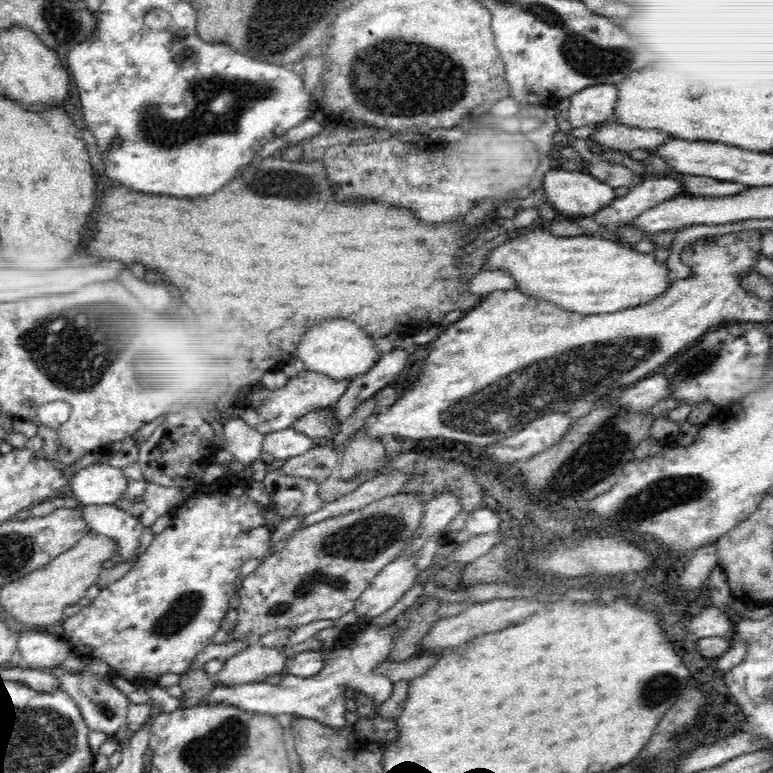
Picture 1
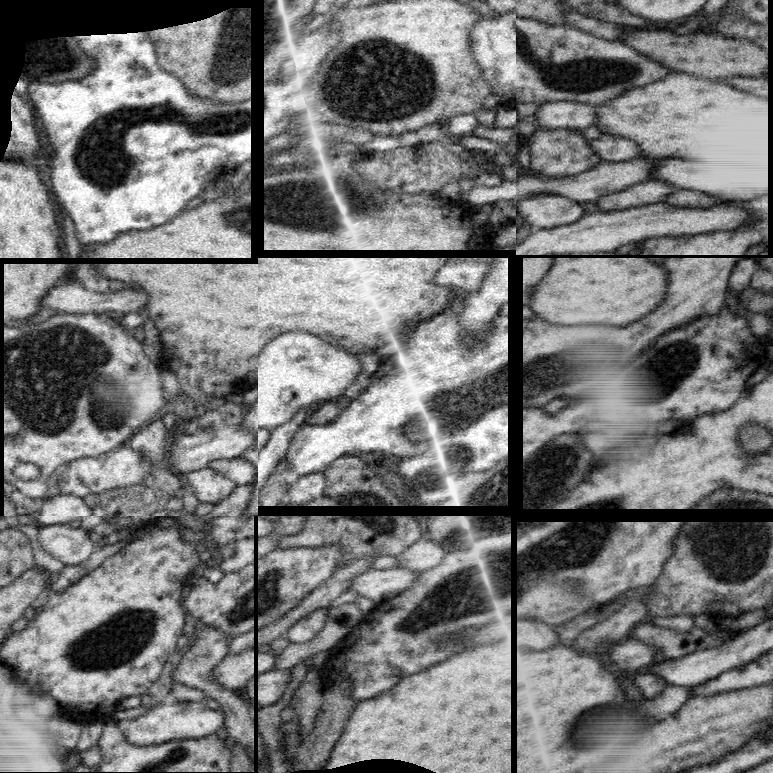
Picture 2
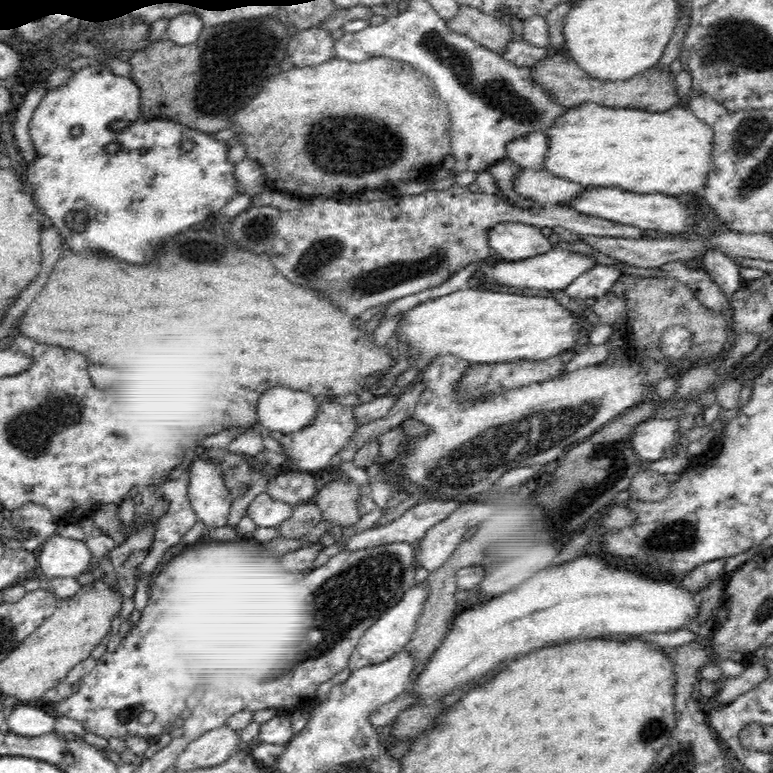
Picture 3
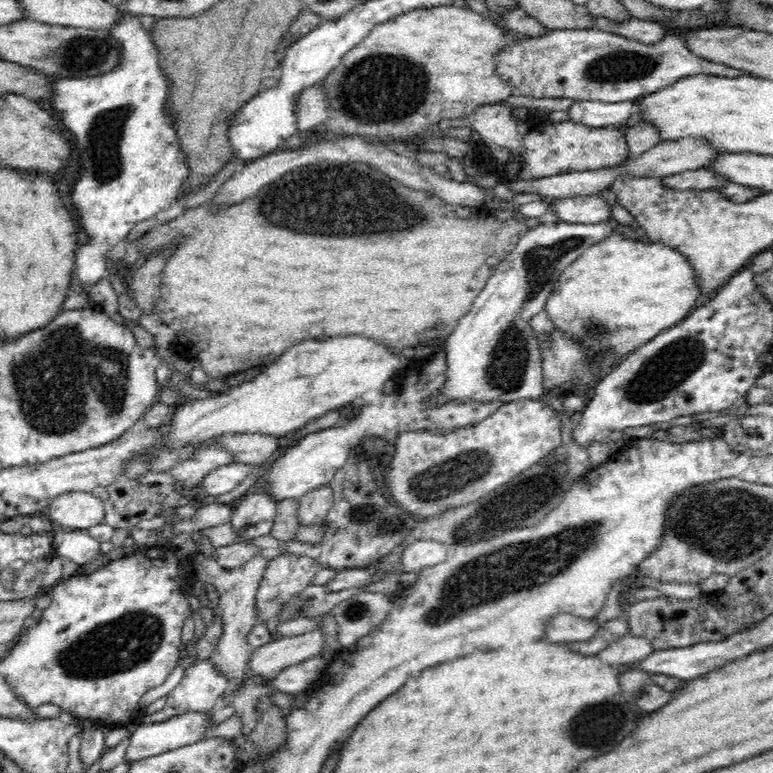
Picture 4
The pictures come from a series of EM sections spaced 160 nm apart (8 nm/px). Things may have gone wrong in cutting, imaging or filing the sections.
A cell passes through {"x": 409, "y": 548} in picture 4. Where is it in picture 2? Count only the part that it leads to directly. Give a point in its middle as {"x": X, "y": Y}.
{"x": 424, "y": 555}

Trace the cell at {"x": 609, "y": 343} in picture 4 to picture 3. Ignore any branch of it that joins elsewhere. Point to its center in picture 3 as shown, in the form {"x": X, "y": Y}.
{"x": 479, "y": 327}

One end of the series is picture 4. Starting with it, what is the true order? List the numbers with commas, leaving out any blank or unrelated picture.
4, 2, 1, 3

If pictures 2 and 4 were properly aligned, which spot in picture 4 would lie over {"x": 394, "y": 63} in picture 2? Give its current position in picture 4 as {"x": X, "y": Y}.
{"x": 386, "y": 73}

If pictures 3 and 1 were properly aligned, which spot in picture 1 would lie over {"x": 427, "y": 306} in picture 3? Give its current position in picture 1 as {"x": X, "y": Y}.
{"x": 465, "y": 247}

